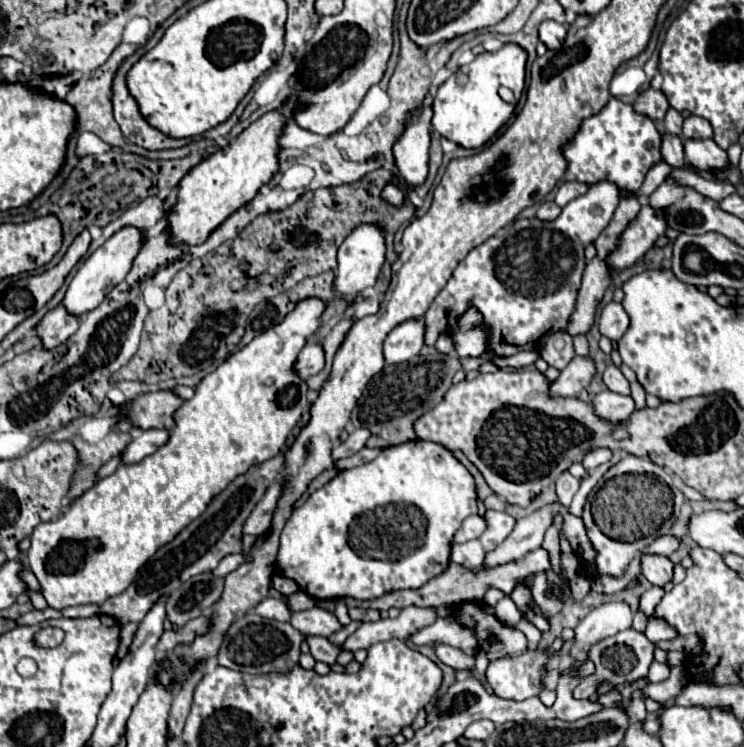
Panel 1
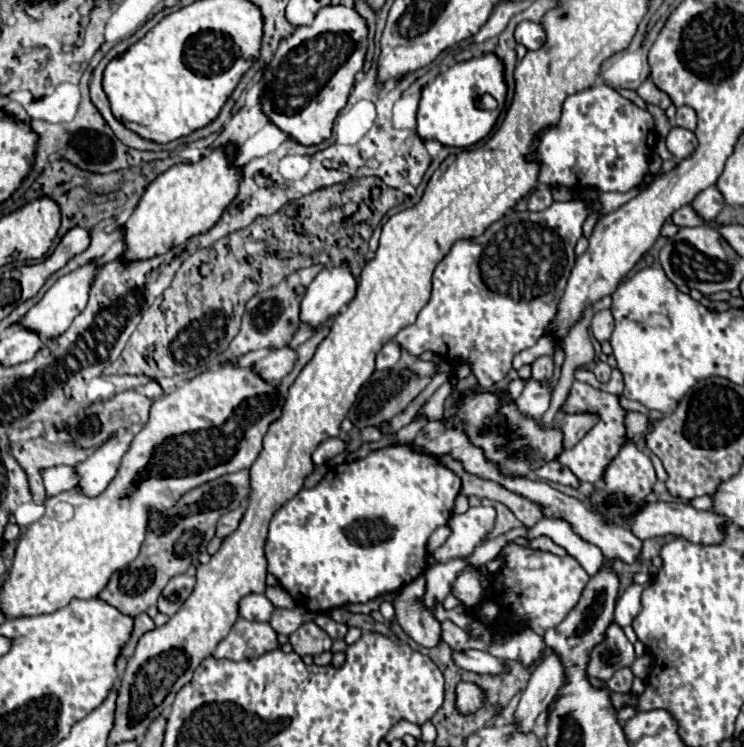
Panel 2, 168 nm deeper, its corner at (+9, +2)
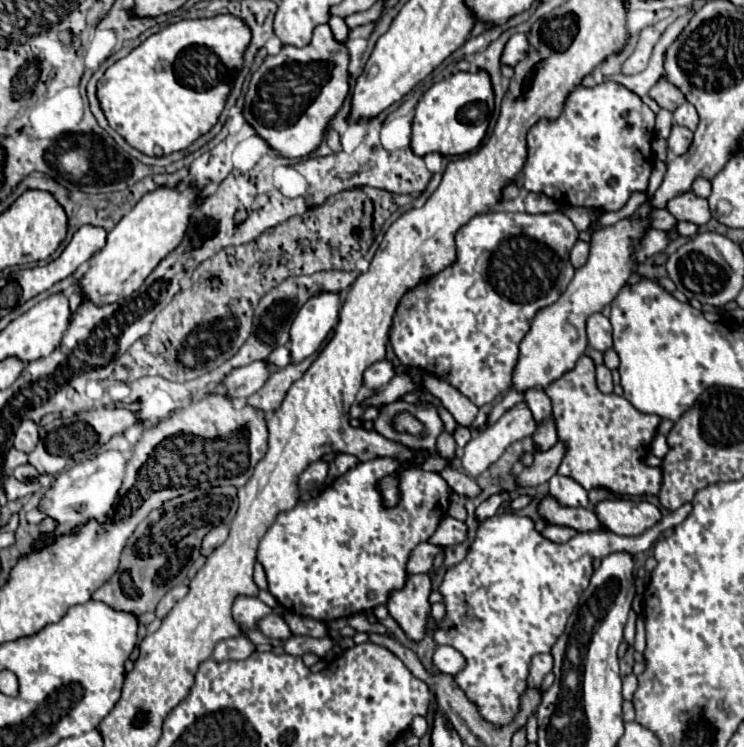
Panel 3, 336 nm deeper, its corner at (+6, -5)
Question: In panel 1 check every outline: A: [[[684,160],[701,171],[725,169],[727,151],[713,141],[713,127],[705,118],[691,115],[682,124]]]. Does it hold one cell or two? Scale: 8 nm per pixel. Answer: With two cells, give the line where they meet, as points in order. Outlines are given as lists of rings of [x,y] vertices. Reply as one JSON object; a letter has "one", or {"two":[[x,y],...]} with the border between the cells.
{"A":{"two":[[683,138],[698,138],[712,139]]}}

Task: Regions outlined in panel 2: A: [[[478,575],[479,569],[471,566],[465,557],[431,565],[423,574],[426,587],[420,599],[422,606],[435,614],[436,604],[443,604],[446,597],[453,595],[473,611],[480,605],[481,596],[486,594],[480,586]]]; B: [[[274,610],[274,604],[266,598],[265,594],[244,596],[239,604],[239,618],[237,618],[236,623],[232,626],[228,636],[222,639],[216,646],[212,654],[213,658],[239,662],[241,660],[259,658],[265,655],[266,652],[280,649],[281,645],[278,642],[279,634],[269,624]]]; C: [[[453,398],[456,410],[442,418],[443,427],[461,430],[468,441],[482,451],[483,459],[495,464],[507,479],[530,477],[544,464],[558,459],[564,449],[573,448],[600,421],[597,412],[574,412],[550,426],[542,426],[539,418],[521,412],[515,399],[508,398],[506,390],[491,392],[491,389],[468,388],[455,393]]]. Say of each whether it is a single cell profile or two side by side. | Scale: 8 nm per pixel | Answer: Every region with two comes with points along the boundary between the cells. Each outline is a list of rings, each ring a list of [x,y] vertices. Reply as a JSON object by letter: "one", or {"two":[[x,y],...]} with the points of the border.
{"A":{"two":[[471,566],[453,582],[452,594]]},"B":{"two":[[239,617],[254,620],[268,622]]},"C":{"two":[[558,421],[558,427],[564,437],[563,446],[565,448]]}}

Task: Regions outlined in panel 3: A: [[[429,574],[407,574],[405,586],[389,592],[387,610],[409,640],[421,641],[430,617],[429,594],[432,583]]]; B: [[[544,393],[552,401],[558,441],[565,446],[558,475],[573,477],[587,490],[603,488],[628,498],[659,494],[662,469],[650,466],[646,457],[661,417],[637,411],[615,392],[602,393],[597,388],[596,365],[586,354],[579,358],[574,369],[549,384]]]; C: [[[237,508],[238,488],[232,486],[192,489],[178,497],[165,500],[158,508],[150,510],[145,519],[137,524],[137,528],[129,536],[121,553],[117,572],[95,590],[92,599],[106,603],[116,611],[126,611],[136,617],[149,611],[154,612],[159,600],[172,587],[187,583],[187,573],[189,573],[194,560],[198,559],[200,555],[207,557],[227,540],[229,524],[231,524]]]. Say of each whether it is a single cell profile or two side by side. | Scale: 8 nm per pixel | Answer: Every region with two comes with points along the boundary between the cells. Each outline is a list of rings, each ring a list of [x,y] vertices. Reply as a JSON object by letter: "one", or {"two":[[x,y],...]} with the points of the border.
{"A":"one","B":"one","C":{"two":[[228,525],[226,523],[217,524],[201,540],[199,549],[201,554]]}}

